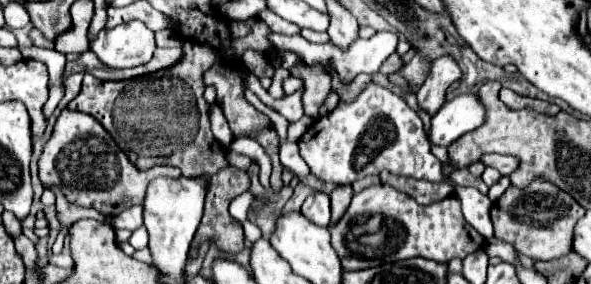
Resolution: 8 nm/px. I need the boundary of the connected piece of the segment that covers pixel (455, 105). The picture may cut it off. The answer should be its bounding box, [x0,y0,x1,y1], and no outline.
[428,93,484,147]

